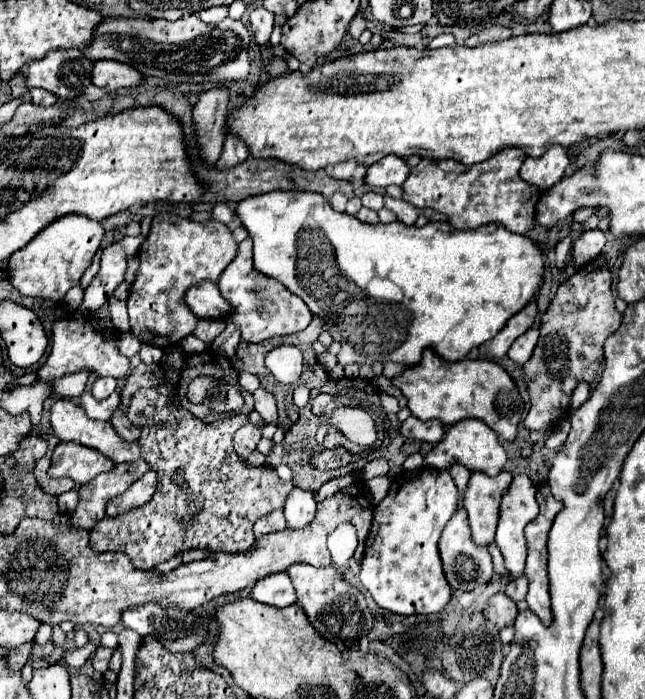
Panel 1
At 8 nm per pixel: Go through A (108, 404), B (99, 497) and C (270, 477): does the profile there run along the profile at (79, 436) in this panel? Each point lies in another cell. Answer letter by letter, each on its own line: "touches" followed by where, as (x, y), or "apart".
A: touches (88, 415)
B: touches (128, 461)
C: touches (139, 449)

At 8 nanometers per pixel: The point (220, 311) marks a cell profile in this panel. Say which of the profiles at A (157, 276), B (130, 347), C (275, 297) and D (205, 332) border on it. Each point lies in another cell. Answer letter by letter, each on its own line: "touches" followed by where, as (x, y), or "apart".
A: touches (187, 291)
B: apart
C: touches (224, 298)
D: touches (212, 318)

